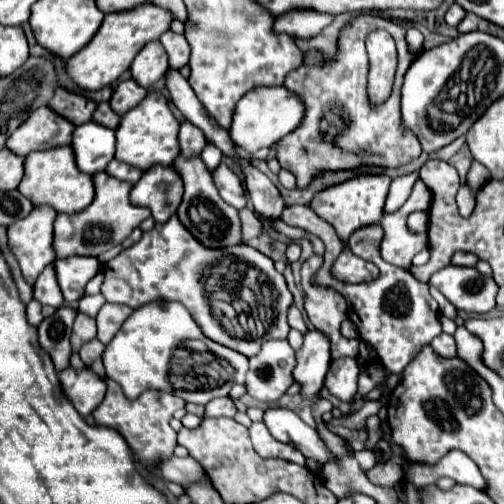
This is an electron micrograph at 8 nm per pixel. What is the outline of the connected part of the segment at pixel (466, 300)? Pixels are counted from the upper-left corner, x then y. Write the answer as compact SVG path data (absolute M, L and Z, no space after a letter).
M448 265L430 277L430 283L456 307L468 313L488 313L496 307L498 285L474 267Z

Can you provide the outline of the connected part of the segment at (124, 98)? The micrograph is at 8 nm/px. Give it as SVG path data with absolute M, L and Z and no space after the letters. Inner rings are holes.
M126 79L126 81L120 81L120 83L114 87L110 105L112 105L112 109L114 109L118 115L124 115L124 113L130 111L134 105L138 105L144 97L146 97L146 89L142 89L140 85L136 85L136 81Z

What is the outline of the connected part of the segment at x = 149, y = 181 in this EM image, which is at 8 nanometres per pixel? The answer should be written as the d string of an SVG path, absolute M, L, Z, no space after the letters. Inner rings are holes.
M152 165L142 179L134 185L130 201L140 207L148 207L158 223L168 221L182 201L182 179L176 169L164 165Z

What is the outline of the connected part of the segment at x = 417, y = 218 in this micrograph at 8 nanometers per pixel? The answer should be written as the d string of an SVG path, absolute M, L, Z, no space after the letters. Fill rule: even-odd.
M416 211L408 217L408 227L414 233L426 233L428 231L428 215L424 211Z

